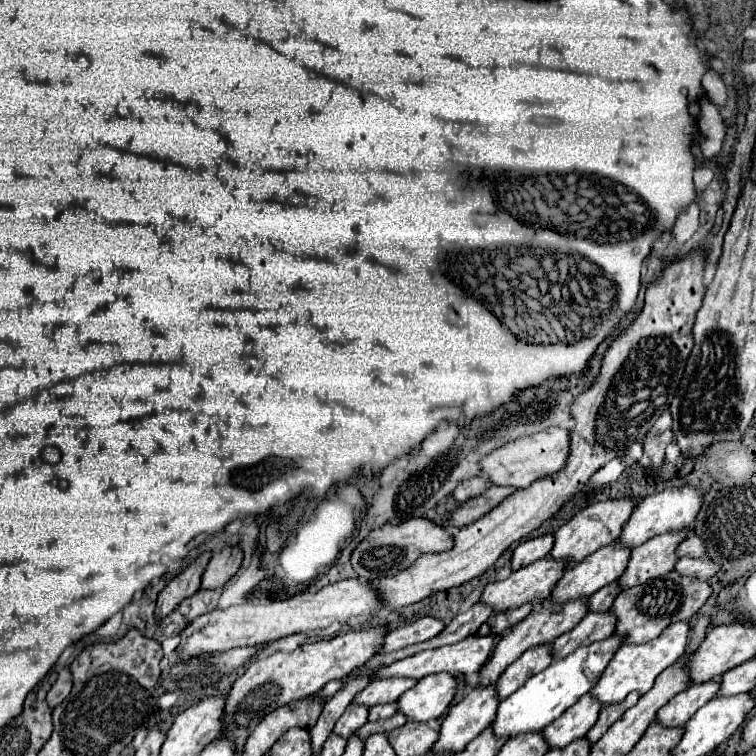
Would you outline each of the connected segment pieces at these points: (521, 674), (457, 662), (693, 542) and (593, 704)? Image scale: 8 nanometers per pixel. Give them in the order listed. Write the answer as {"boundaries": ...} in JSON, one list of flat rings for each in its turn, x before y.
{"boundaries":[[[540,644,540,646,526,650,516,662,512,662,508,666,508,670,496,682,500,700,506,700,510,694,514,694,514,690,518,690,522,686,522,682,526,682,526,678,532,678,534,674,542,672,546,666,550,666,550,662,552,662,550,644,546,644,546,646]],[[472,634,472,636,466,636,464,640,460,640,456,644,442,646,442,648,436,648,436,650,426,650,422,654,416,654,416,656,410,656,410,658,404,658,404,660,398,660,392,666,384,666,378,672,374,672,374,680,388,678,388,676,406,676,406,678,420,680,420,678,424,678,428,674,436,674,436,672,450,672,450,674,472,674,472,672,480,672,482,666,490,660,490,656,492,656,492,652,496,648,498,638,500,638,498,634,488,634,488,636]],[[688,536,686,542,678,548,678,556,690,556,690,558,700,558,706,552,706,542,698,536]],[[586,694,586,698,578,702,578,706,572,706,570,710,566,710,566,714,562,714,562,718,556,718,554,722,550,722,550,726,546,726,544,738,550,748,568,746,572,740,586,736,586,732,596,724,600,710,602,702]]]}

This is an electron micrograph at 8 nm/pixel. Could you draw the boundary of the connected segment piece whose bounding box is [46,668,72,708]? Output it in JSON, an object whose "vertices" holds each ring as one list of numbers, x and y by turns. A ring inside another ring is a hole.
{"vertices":[[62,668,62,670,58,672,58,680,52,684,52,688,50,688,48,696,46,696,48,706,50,706,50,708,58,706,58,704,70,694,70,690,72,690,72,674,70,674,68,668]]}

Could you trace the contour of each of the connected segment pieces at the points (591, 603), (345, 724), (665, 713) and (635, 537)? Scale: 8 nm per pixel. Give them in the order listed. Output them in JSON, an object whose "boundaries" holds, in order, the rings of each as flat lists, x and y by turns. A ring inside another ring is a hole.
{"boundaries":[[[610,582,608,586,604,586,602,590,598,590,596,594,592,594,588,598,588,608,590,610,610,610,620,592,622,592,620,584,618,582]],[[352,702,346,712,340,716,340,720,334,726,336,734,342,734,344,738,348,738,350,734,354,734,360,726,364,726,364,722,368,720,368,708,362,704]],[[710,680,710,682,702,682,702,684,694,684,688,690,684,690,682,694,674,696,664,708,662,712,658,712,658,722,662,722,664,726,682,726,686,724,692,714,704,706,706,702,710,702,720,690,720,680]],[[682,486,682,488,668,488,658,494,652,494,644,500,640,500,638,508,634,510,630,522,624,526,618,542,626,546,638,546,658,534,664,534,666,530,682,530,694,522,702,508,702,490,694,486]]]}

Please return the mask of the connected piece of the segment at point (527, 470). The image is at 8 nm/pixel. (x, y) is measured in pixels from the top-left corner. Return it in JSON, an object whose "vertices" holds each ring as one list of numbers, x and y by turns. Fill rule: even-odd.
{"vertices":[[546,428,544,432,536,432,530,436,522,436,514,442,508,442,502,448,492,450,480,460,480,470,488,474,490,484,494,486,512,486,512,488,528,488,534,480,550,476,562,468,568,458,570,438,568,430,562,428]]}

